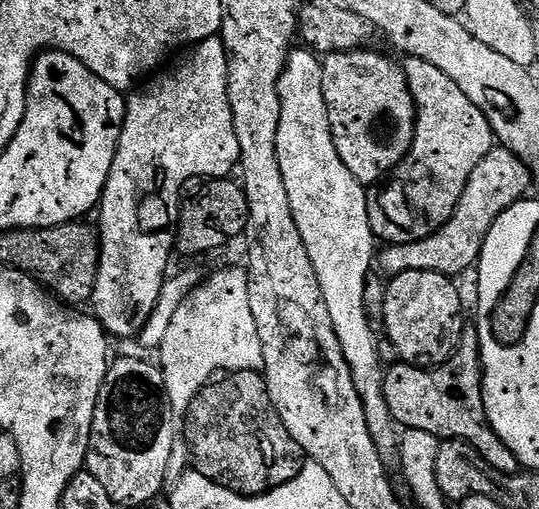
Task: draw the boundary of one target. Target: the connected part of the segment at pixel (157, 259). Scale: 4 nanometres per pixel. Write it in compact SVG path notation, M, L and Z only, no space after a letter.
M221 36L209 37L199 41L186 55L179 65L172 66L167 73L159 72L129 94L118 150L102 192L102 214L98 217L98 233L102 241L98 251L92 313L111 338L137 338L156 310L161 288L166 285L171 272L170 256L176 253L176 241L173 236L150 236L162 233L165 229L173 230L178 225L180 198L187 188L186 181L226 177L233 174L230 173L233 169L235 172L240 161L240 143L236 139L236 127L228 99L230 54L226 52L225 43Z

